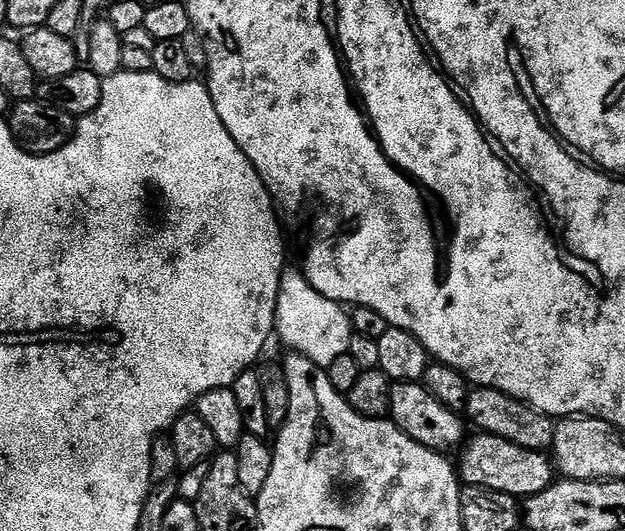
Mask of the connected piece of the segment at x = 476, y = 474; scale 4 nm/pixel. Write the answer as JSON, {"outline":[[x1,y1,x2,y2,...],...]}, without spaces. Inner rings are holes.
{"outline":[[477,432,475,436,469,436,459,450,459,453,461,453,460,465,458,461,458,476,464,485,482,487,495,493,505,493,517,499,538,495,538,491,546,491,546,487,552,485,554,480,554,462,547,452,539,449,523,449,506,439,495,437,489,433]]}

